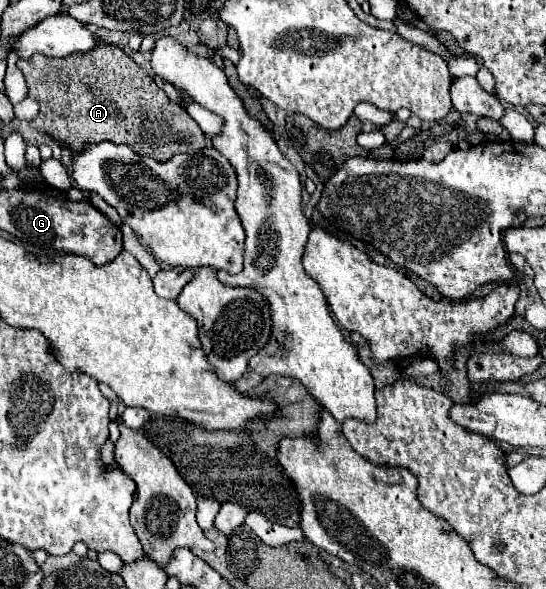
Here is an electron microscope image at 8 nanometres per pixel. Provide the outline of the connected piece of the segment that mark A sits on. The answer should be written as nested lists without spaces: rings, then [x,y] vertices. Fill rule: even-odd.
[[[98,44],[86,56],[74,54],[66,58],[34,54],[30,60],[18,60],[16,66],[28,82],[28,96],[40,104],[38,116],[30,120],[32,128],[68,144],[72,152],[82,152],[86,144],[108,140],[126,144],[140,156],[166,162],[176,154],[196,154],[206,144],[204,132],[188,112],[172,102],[154,78],[118,46]]]

